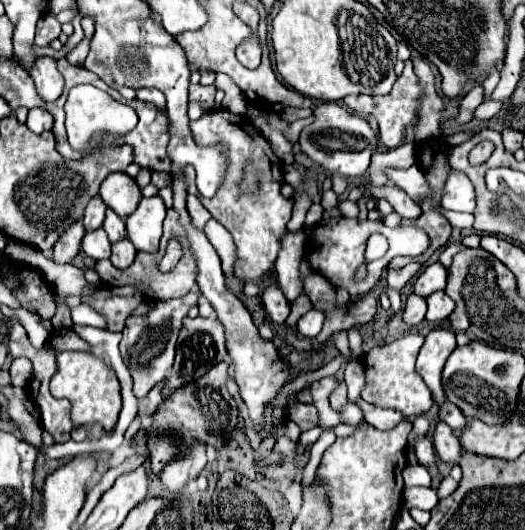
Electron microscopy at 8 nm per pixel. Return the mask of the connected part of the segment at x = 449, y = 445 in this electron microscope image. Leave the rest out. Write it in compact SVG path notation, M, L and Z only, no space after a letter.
M443 420L437 422L435 434L433 434L433 444L435 444L437 456L439 456L443 462L447 462L447 464L451 464L451 466L459 462L461 444L459 444L457 436L453 436L453 430L451 430Z

